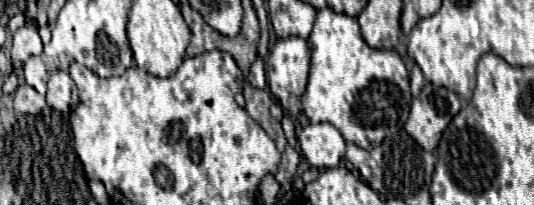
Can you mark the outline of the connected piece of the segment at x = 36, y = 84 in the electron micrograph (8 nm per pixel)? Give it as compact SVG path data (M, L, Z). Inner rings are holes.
M29 57L25 61L25 81L41 95L45 95L47 92L47 79L49 79L49 73L45 69L45 63L41 61L41 57Z

